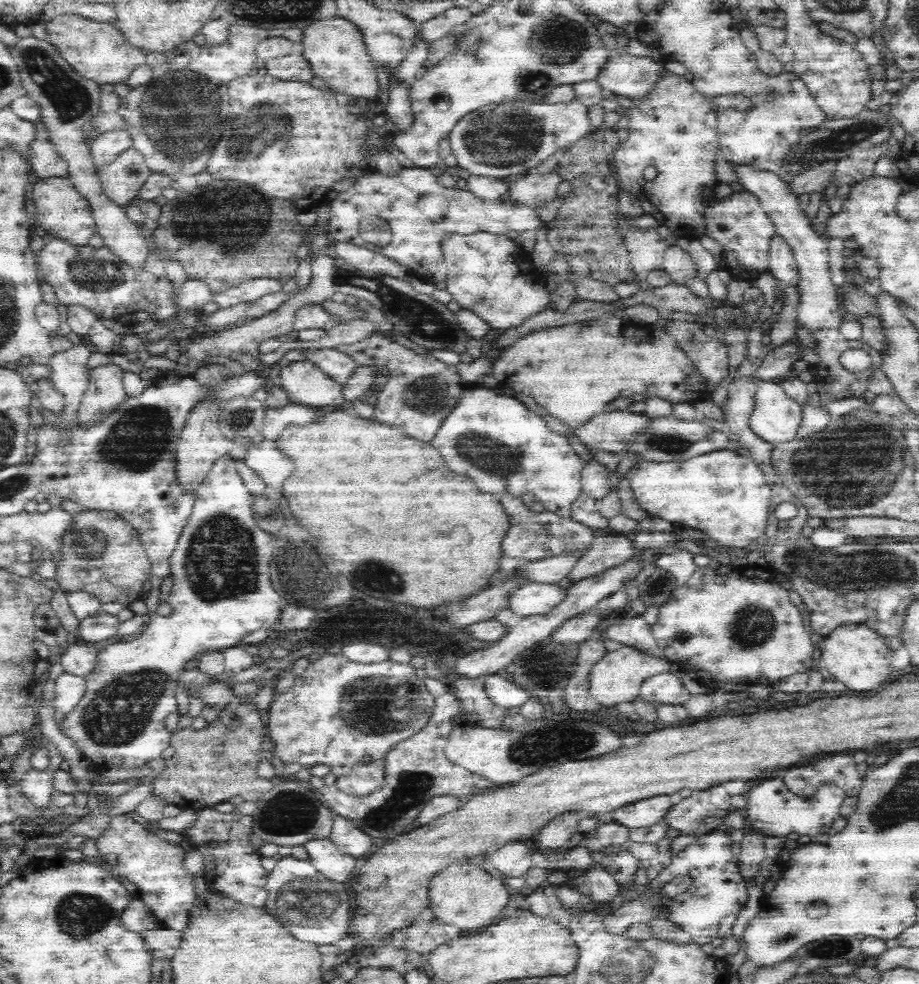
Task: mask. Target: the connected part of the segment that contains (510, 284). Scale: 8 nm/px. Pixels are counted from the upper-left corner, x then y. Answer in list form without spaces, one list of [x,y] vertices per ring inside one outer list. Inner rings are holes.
[[[476,232],[472,236],[446,236],[442,250],[446,258],[446,282],[452,300],[460,304],[462,310],[470,310],[482,318],[490,330],[508,330],[518,326],[528,316],[552,304],[552,298],[546,292],[546,280],[540,274],[534,274],[528,266],[528,252],[524,252],[504,234]]]

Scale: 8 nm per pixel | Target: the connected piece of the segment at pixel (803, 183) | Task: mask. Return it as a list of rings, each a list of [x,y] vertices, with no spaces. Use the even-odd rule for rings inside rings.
[[[830,158],[826,162],[820,162],[812,168],[808,168],[806,172],[802,172],[792,184],[792,192],[796,196],[804,196],[804,194],[818,194],[818,192],[824,192],[826,186],[830,184],[830,176],[836,172],[836,166],[838,166],[838,160],[840,158]]]

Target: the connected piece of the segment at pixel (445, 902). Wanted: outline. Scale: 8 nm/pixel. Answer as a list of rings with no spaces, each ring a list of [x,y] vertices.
[[[456,860],[450,864],[450,868],[442,868],[432,882],[430,882],[430,908],[436,916],[436,920],[446,922],[446,924],[456,924],[460,930],[470,930],[470,928],[484,928],[494,922],[494,918],[500,914],[500,910],[506,906],[510,900],[508,886],[490,876],[482,864],[476,864],[476,860]]]

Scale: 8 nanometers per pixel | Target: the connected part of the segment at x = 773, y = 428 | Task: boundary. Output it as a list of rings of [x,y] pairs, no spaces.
[[[764,380],[758,386],[754,398],[754,414],[750,428],[768,444],[796,440],[796,432],[802,422],[804,406],[796,404],[782,384]]]

